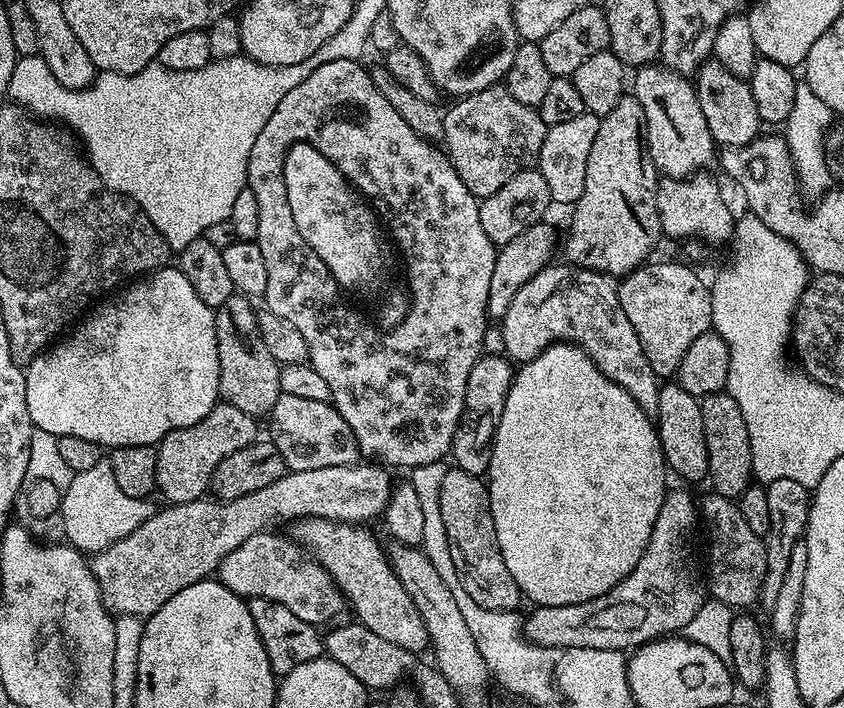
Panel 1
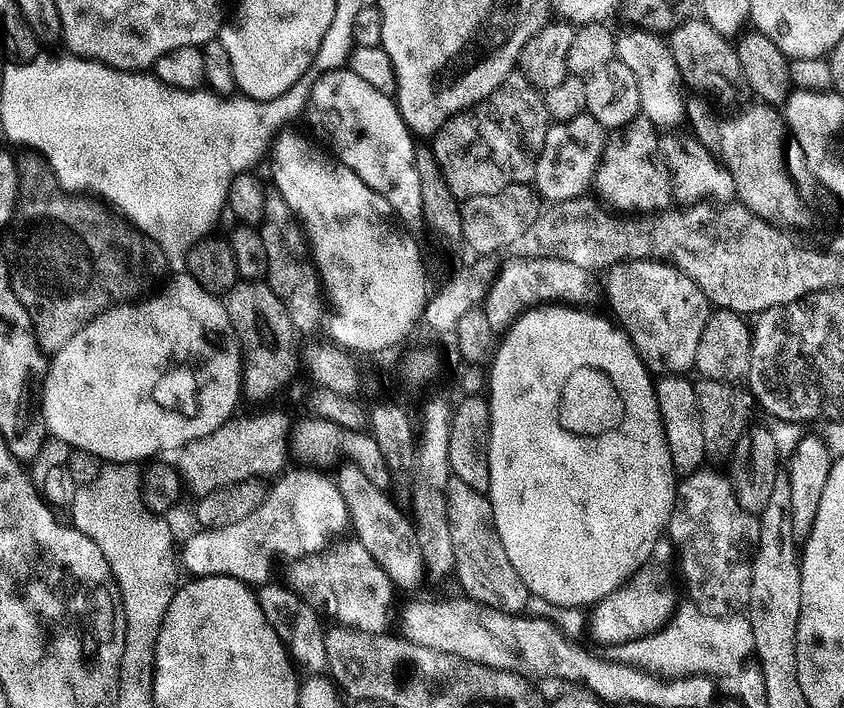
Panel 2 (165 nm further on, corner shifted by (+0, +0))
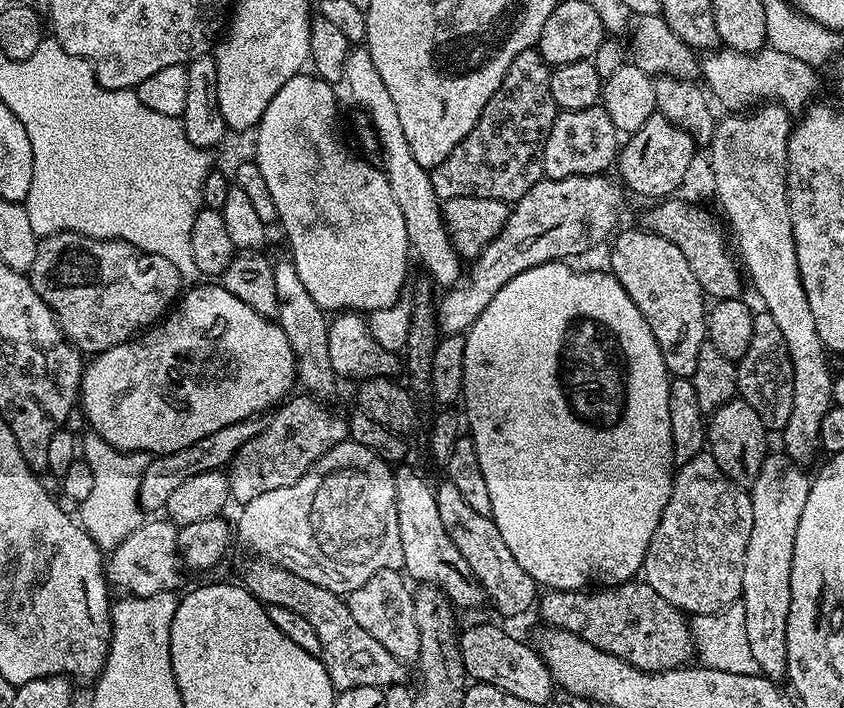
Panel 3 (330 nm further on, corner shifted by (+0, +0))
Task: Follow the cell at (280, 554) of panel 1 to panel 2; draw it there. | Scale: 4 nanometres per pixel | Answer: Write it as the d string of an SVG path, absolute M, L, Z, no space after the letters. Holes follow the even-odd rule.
M352 540L350 544L340 544L344 542L335 543L333 546L330 546L324 550L322 553L317 553L314 556L306 556L303 560L297 561L291 568L293 568L288 577L286 577L286 583L289 588L292 588L295 592L305 600L309 606L315 608L317 613L323 614L324 612L326 615L332 619L332 622L336 624L345 624L347 628L357 628L358 630L366 630L370 634L378 634L379 632L388 632L390 626L388 623L393 623L394 620L394 612L392 616L392 592L394 593L394 585L392 579L388 577L386 574L386 570L382 570L382 566L378 566L378 562L374 562L374 558L370 558L369 552L366 550L366 546L362 546L359 544L359 541Z

